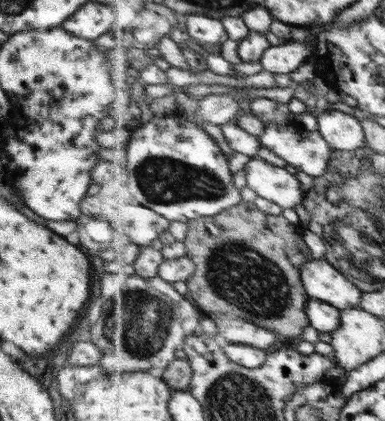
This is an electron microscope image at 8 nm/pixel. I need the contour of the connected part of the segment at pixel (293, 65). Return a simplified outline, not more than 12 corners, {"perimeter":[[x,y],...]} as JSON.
{"perimeter":[[281,42],[264,52],[264,70],[288,74],[312,52],[305,43]]}

